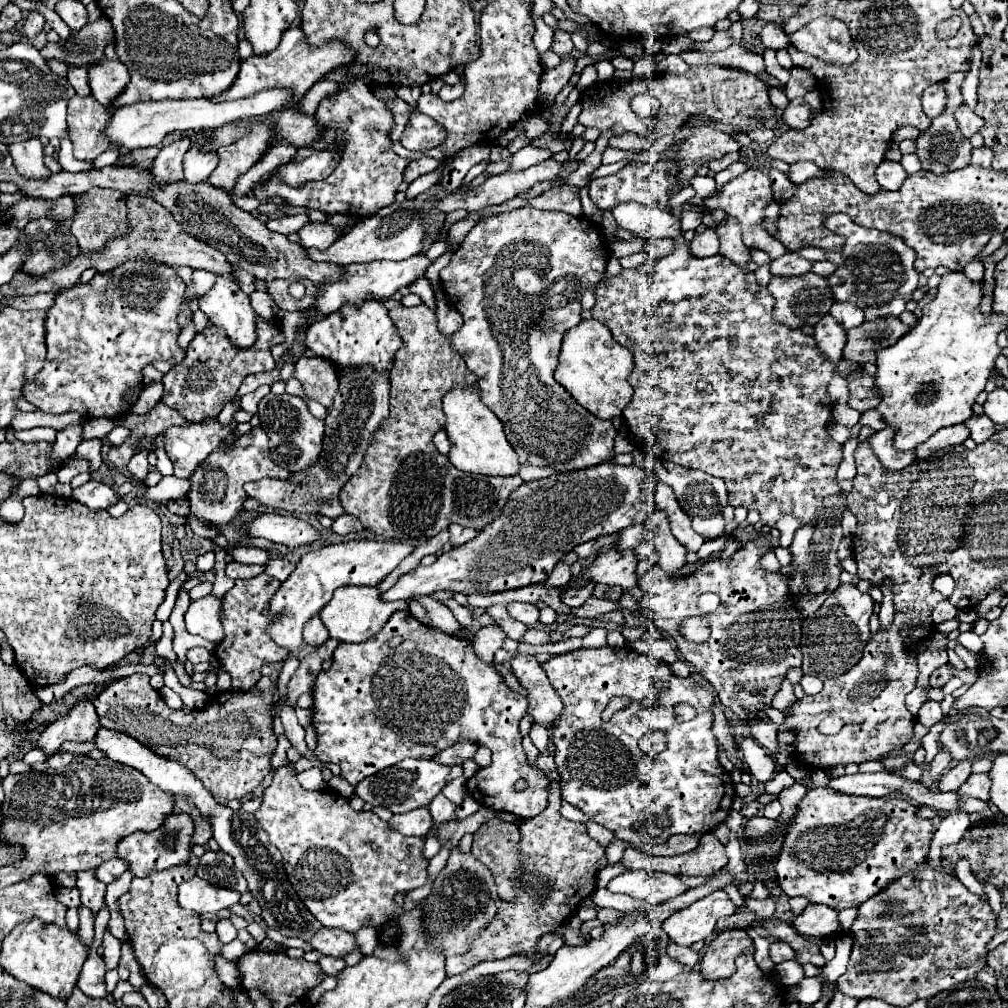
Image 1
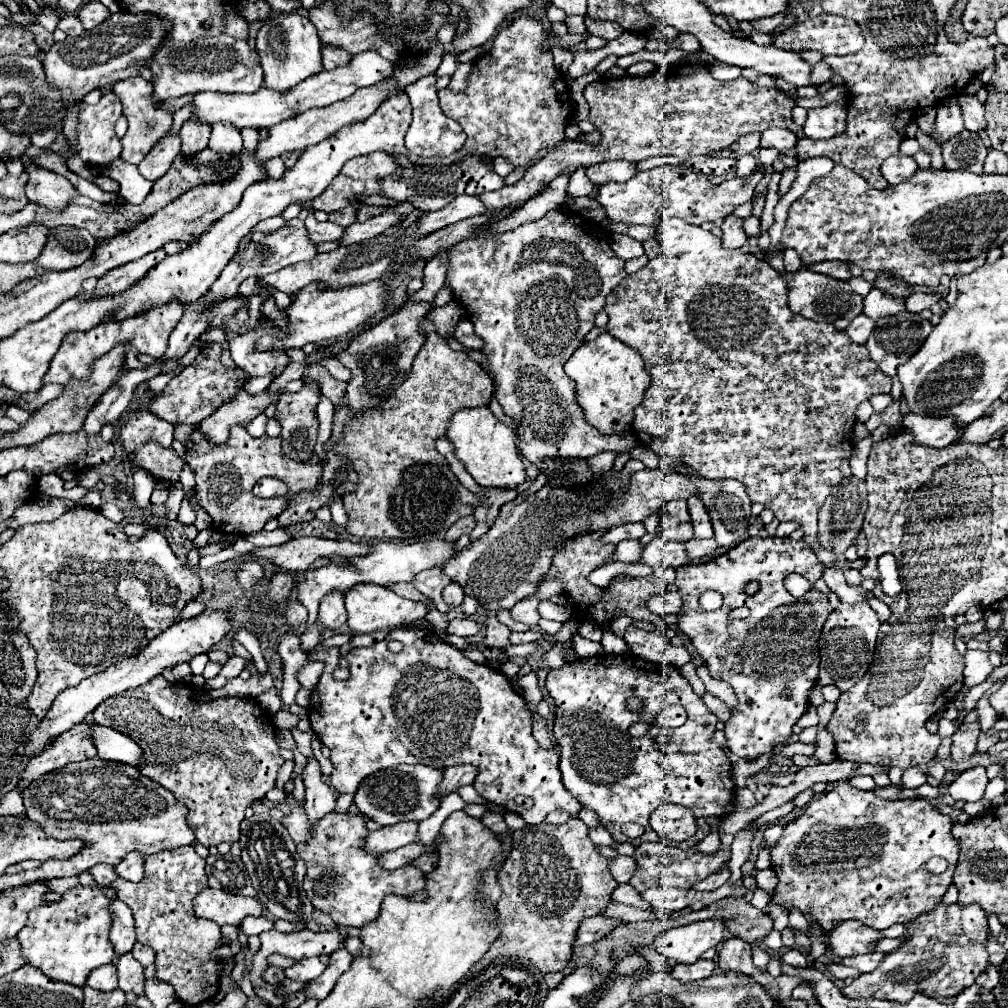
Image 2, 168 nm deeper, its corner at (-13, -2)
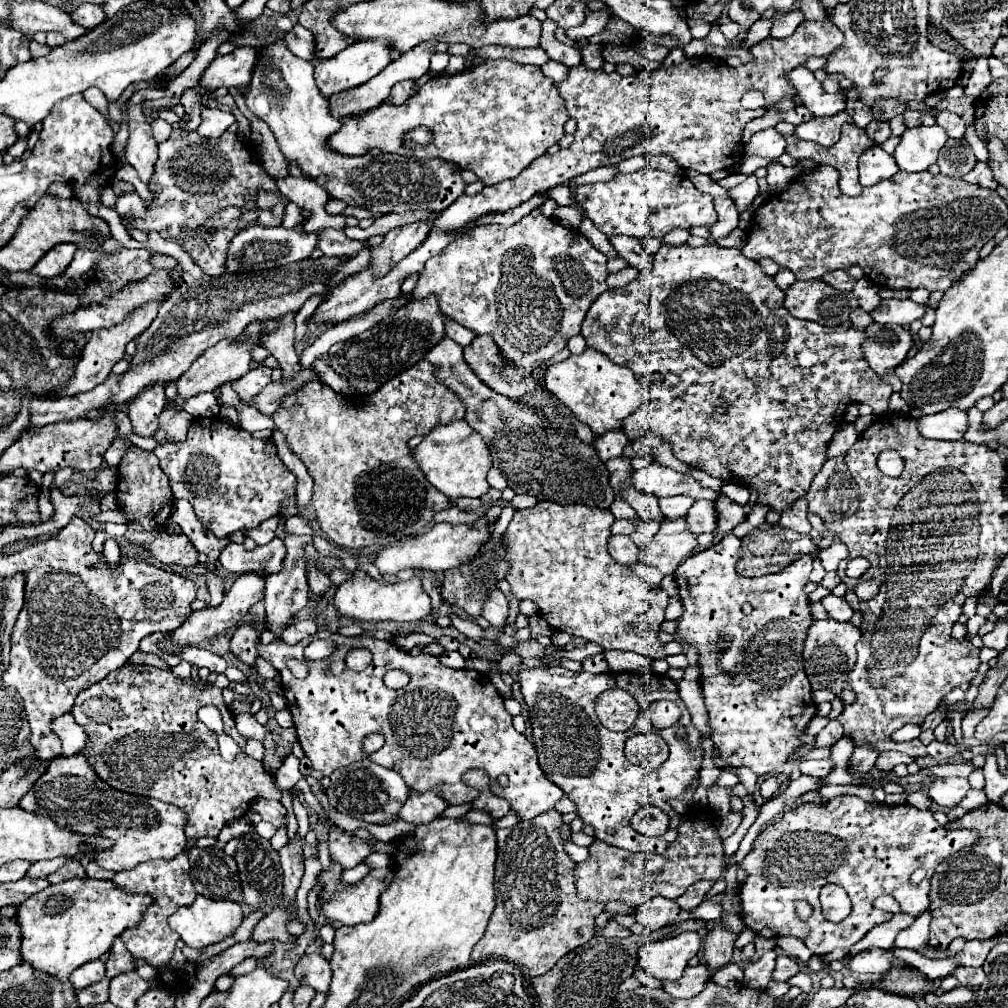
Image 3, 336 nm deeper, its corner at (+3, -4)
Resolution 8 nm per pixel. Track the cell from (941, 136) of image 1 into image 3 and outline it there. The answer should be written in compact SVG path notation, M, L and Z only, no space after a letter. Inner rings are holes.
M948 138L942 152L938 154L936 164L940 166L940 174L962 178L964 174L968 174L972 170L972 166L976 164L976 158L964 138L960 138L960 140Z

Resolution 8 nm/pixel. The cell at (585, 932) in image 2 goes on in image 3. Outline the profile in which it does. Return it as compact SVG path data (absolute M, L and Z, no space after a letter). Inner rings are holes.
M608 920L604 924L604 928L596 928L596 934L598 936L618 936L618 938L624 938L624 936L630 936L630 930L620 926L616 920Z

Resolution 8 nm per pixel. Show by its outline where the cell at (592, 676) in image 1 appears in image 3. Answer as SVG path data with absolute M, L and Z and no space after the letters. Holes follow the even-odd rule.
M540 666L540 668L528 668L518 672L518 682L522 688L522 696L530 708L530 722L532 722L532 734L534 734L534 746L538 750L538 762L544 770L546 778L550 778L556 786L560 786L566 796L576 804L576 814L594 828L594 838L600 838L602 842L610 846L618 846L630 852L646 852L646 854L664 854L668 844L678 836L678 826L682 816L674 812L670 806L672 798L684 796L702 766L702 736L692 726L690 714L682 700L678 698L678 688L674 680L668 676L652 672L652 684L650 674L638 674L638 672L620 672L620 688L630 692L640 706L640 718L636 726L628 732L612 732L604 728L596 716L596 698L618 686L618 676L614 674L590 674L590 672L572 672L562 666ZM658 700L670 700L680 706L682 716L678 720L680 726L686 726L688 744L674 742L674 748L670 748L670 758L656 770L646 772L640 766L634 766L624 756L624 744L630 736L638 732L656 732L656 728L646 718L646 710L658 702ZM642 806L660 806L666 814L670 814L670 830L666 836L660 838L640 838L642 834L634 832L630 826L630 818L636 814ZM612 828L614 834L608 834L606 830Z

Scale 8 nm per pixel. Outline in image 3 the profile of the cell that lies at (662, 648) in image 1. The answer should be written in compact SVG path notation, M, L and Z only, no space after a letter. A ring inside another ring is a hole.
M538 502L532 508L516 510L508 534L508 562L510 574L506 580L512 586L512 594L518 600L532 600L540 608L540 616L554 628L572 636L586 638L590 642L602 644L604 650L630 650L642 654L644 658L666 658L662 642L656 638L658 628L664 620L664 608L668 606L668 594L640 580L630 566L622 566L612 560L606 550L606 542L610 536L610 526L614 516L608 508L590 508L584 504L562 506L554 502Z

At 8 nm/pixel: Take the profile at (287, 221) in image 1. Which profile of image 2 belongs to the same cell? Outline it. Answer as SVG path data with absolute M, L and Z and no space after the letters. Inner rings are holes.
M312 212L308 214L304 224L308 228L310 240L316 242L316 244L318 242L340 242L340 236L344 236L344 228L342 226L332 224L332 222L318 222Z

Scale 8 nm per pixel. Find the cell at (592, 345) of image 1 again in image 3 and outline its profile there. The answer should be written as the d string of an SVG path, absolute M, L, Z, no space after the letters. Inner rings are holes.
M592 348L552 364L544 374L544 384L546 390L552 392L574 414L576 420L590 426L596 436L618 430L622 420L640 408L644 400L644 388L634 378L634 374L628 368L614 364L606 354L600 354Z

